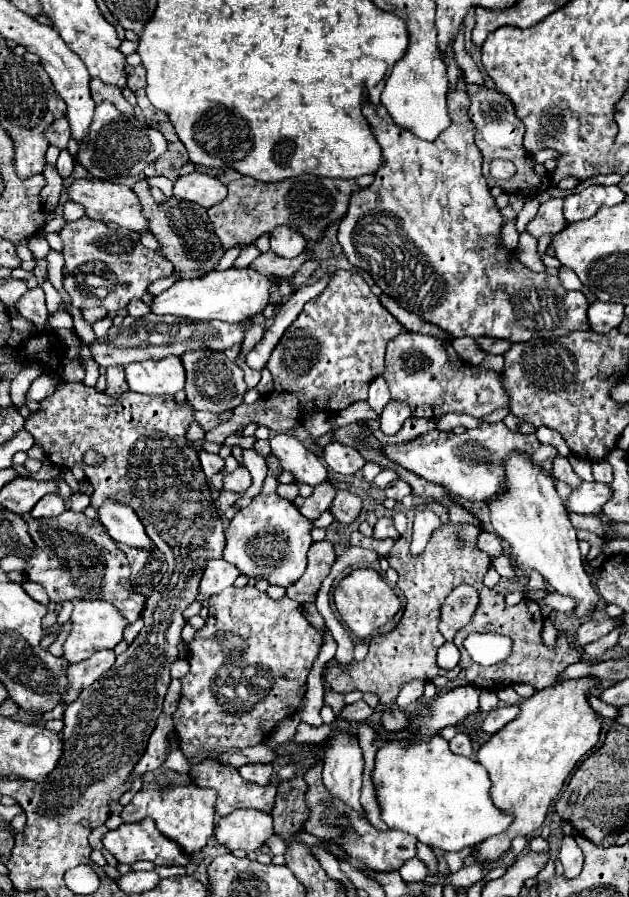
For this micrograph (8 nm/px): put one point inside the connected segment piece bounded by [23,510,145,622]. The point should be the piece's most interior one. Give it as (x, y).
(74, 557)

